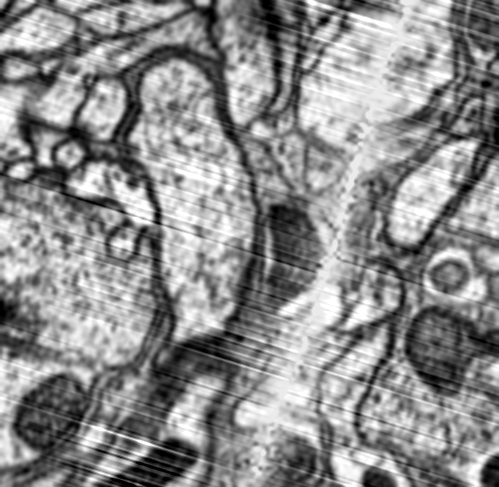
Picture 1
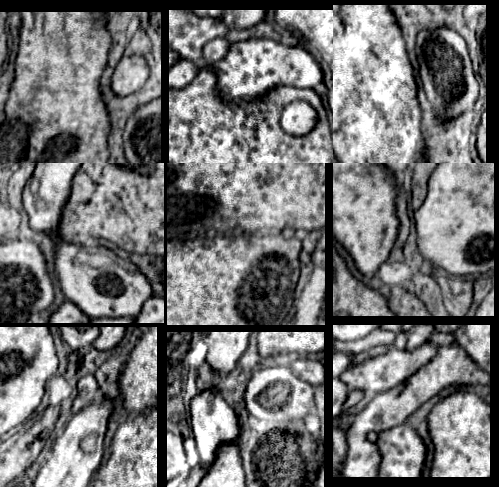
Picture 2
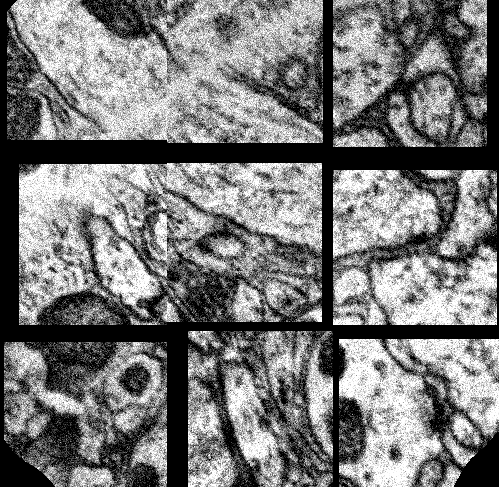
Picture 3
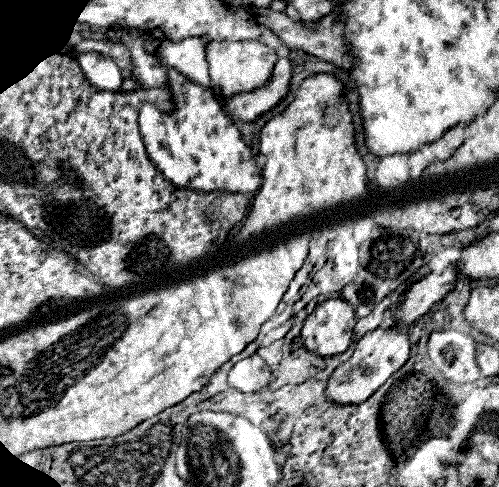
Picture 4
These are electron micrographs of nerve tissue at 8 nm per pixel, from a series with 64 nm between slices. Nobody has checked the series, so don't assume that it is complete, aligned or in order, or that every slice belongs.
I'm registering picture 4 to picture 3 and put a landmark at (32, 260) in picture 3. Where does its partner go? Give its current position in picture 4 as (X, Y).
(343, 473)

